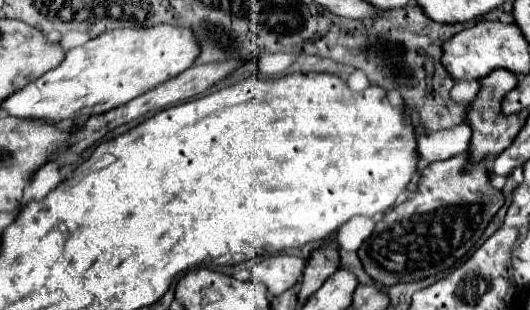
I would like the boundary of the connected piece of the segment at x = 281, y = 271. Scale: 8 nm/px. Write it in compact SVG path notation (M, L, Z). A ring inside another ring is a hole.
M275 254L253 264L253 280L263 284L271 294L283 294L297 284L305 260L291 254Z

